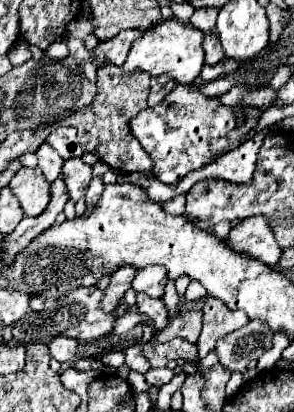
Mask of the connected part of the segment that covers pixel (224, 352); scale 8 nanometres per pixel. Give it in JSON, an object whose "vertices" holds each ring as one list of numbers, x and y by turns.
{"vertices":[[250,321,244,329,216,341,214,353,230,373,244,373,248,363,258,359,272,345,272,331,264,323]]}

